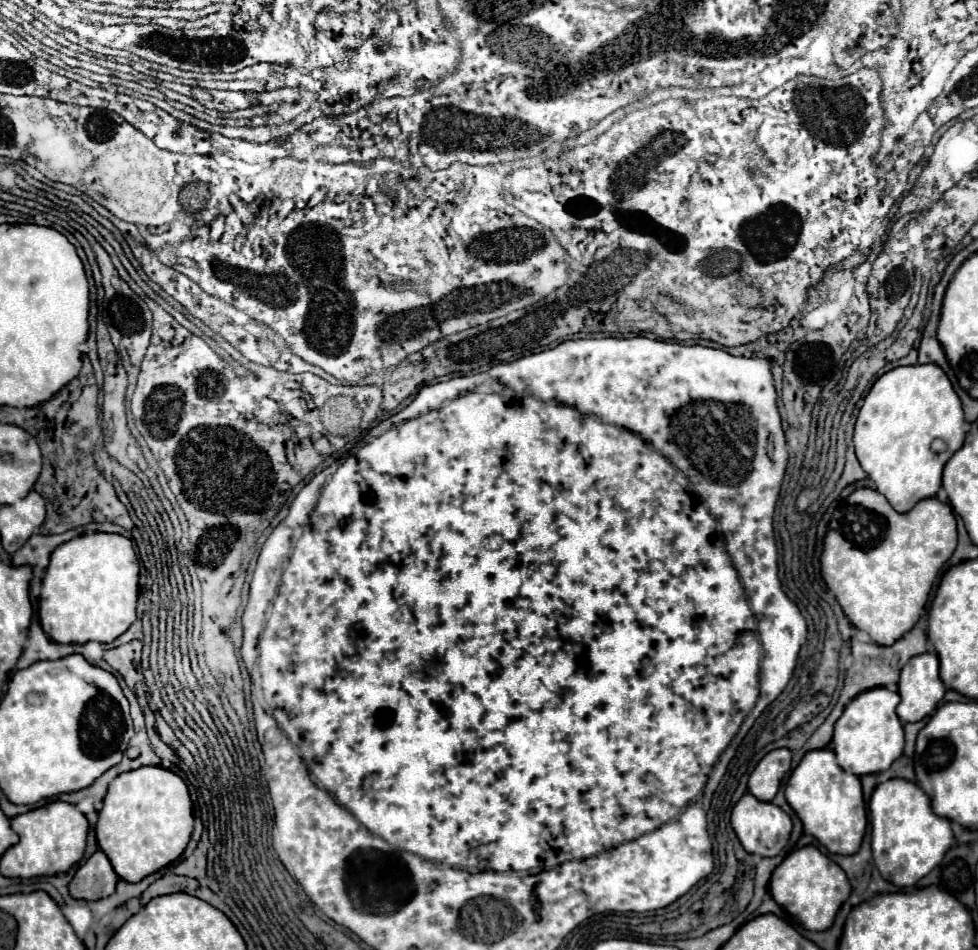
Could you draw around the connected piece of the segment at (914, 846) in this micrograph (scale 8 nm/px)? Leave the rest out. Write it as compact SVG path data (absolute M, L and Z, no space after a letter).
M902 778L880 784L870 798L870 826L872 826L872 858L886 882L898 888L914 886L934 866L938 866L952 846L952 828L946 818L932 812L930 798L914 784Z

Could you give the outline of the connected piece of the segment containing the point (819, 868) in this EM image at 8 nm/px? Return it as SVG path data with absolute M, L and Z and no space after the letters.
M804 846L790 856L772 872L770 880L770 894L786 912L796 916L806 930L828 930L834 922L838 908L850 896L850 882L844 870L824 856L814 846Z

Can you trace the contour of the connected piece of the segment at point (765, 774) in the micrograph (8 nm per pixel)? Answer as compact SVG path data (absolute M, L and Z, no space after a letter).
M786 748L768 752L750 774L748 792L762 802L770 802L776 796L782 778L790 772L790 762L792 754Z

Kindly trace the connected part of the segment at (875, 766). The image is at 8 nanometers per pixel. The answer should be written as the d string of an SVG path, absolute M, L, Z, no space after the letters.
M872 688L858 694L844 710L844 714L834 724L832 750L844 772L866 776L886 772L894 760L902 756L904 748L904 730L902 722L896 716L896 706L900 696L888 688Z

